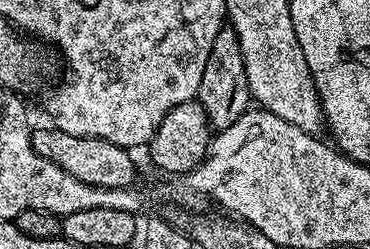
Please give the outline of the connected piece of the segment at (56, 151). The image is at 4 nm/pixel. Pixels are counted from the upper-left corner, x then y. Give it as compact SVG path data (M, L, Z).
M53 126L35 127L30 134L32 150L40 154L40 158L48 158L60 170L72 174L72 178L80 178L80 182L88 182L101 188L128 188L134 181L134 160L129 151L100 138L88 138L76 134L64 134L64 130Z

